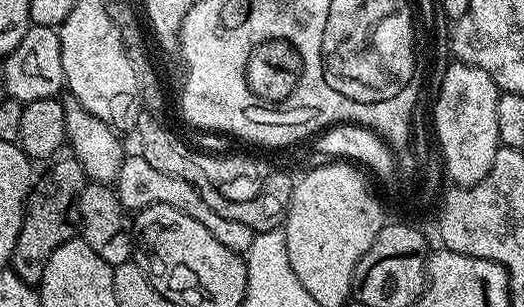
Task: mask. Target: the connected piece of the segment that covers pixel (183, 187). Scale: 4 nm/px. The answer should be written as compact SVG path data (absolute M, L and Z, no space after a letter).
M138 152L128 153L124 157L121 172L113 184L115 194L128 212L138 212L153 204L169 204L169 208L177 208L177 212L185 212L185 216L193 216L197 224L205 224L205 228L209 228L209 232L213 232L213 236L217 236L217 240L221 240L221 244L225 244L229 252L243 256L246 255L249 244L253 244L256 235L253 228L213 212L213 208L209 208L209 204L201 200L197 188L193 188L189 180L181 180L181 176L169 176L166 172L151 167Z

